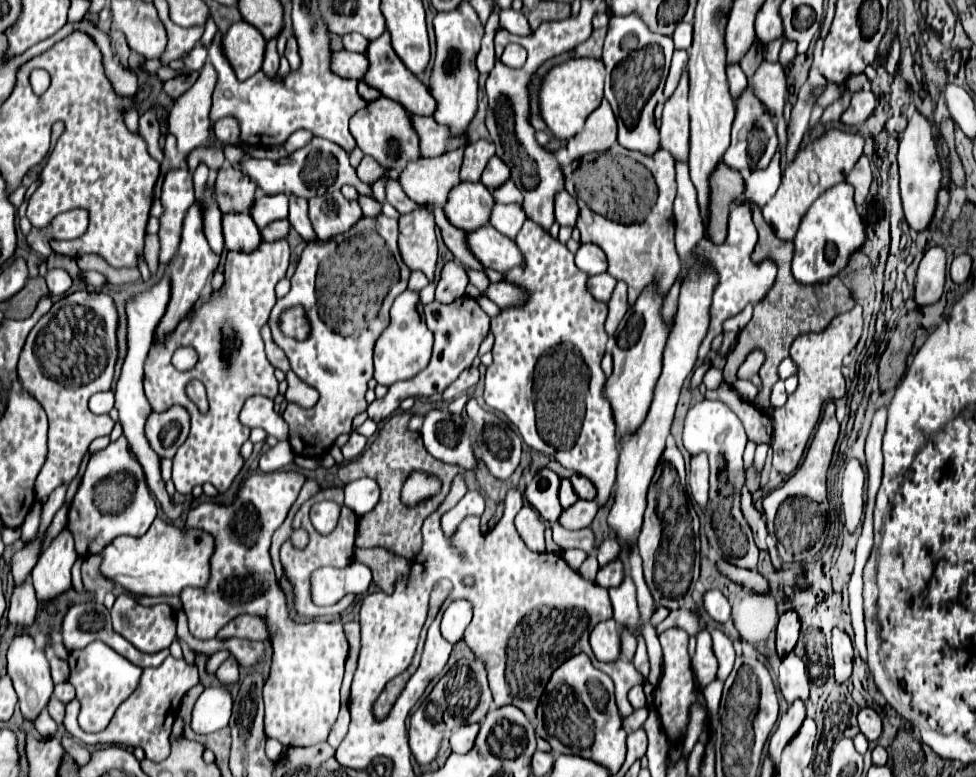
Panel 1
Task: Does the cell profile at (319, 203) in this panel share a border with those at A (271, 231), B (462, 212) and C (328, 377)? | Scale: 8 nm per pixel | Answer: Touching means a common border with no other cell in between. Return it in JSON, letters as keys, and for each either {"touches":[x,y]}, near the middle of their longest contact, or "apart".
{"A":"apart","B":"apart","C":{"touches":[349,228]}}

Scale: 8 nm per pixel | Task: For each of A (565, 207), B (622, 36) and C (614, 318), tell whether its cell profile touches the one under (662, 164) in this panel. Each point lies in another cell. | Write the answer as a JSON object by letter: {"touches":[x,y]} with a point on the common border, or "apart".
{"A":{"touches":[578,211]},"B":{"touches":[651,153]},"C":{"touches":[626,291]}}

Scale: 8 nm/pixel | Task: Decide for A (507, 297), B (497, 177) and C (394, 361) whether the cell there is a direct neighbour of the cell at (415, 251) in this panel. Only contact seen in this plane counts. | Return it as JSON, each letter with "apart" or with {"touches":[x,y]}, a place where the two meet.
{"A":"apart","B":"apart","C":"apart"}

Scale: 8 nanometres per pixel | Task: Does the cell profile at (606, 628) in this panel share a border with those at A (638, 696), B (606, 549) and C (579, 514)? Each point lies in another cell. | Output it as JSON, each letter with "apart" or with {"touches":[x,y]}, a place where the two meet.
{"A":"apart","B":"apart","C":"apart"}

